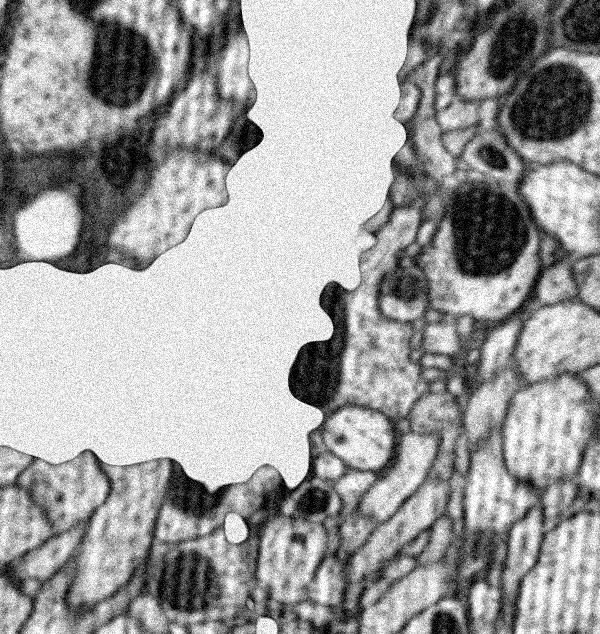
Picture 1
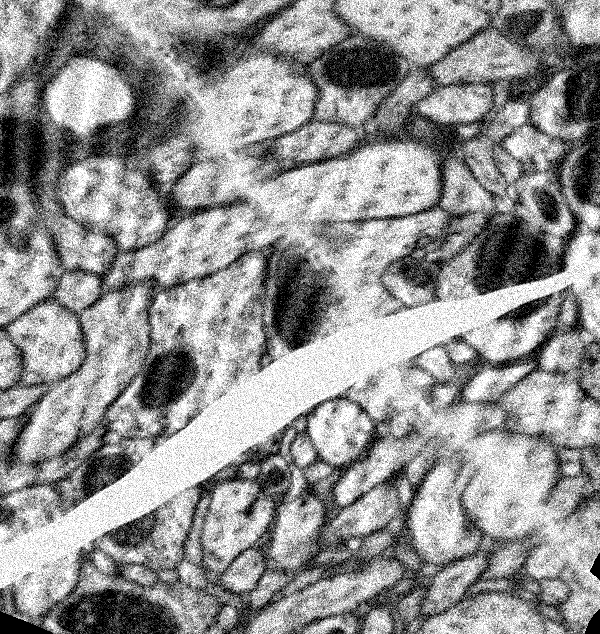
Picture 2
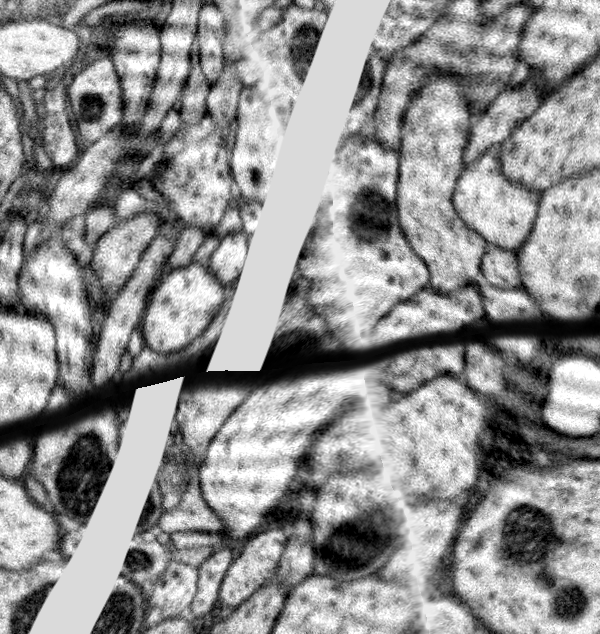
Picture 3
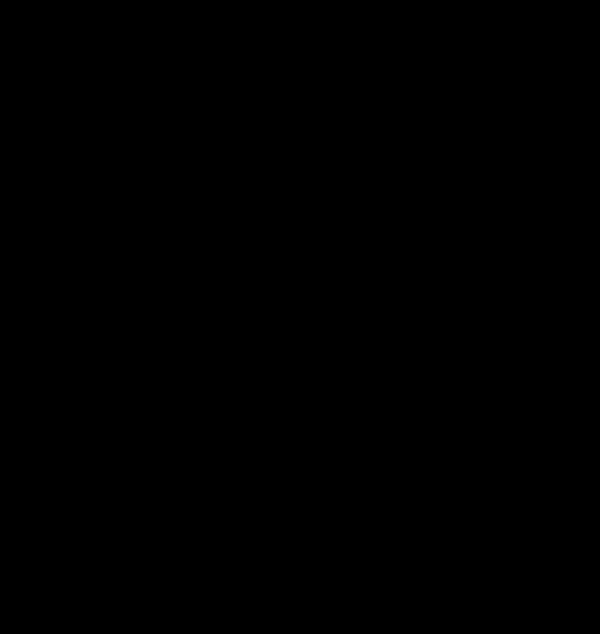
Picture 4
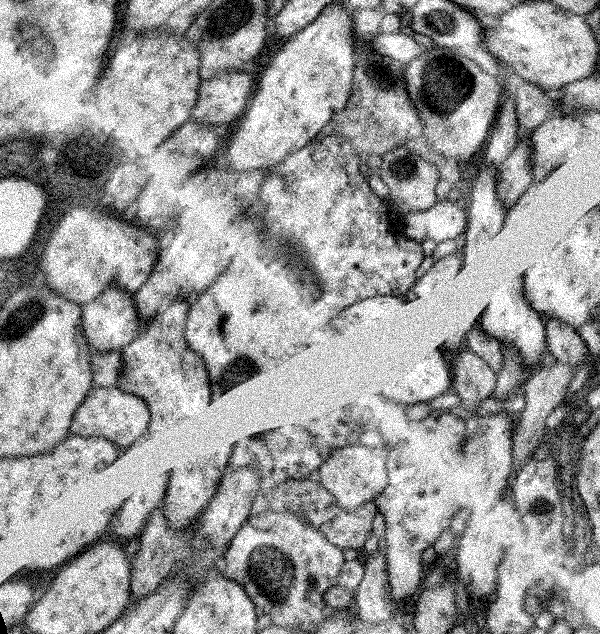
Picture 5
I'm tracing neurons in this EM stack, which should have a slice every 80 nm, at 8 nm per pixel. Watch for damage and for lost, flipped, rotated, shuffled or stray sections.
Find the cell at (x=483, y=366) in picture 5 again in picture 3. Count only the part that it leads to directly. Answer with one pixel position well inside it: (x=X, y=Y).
(x=116, y=255)

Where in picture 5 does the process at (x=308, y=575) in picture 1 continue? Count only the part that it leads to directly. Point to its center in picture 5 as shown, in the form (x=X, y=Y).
(x=355, y=474)

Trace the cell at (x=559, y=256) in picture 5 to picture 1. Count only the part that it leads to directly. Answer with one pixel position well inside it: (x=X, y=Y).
(x=548, y=425)

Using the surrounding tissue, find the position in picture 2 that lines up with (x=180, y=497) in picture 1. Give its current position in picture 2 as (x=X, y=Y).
(x=136, y=395)

